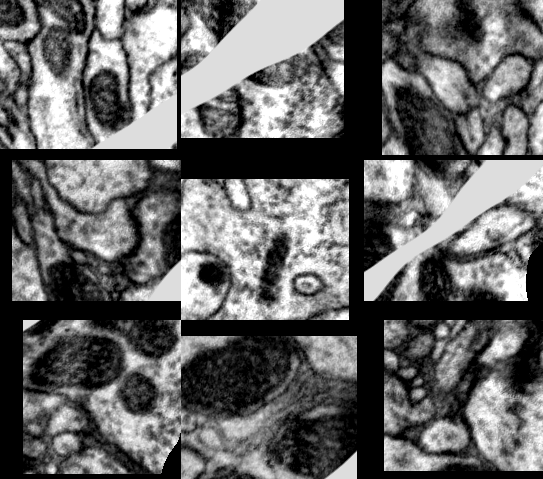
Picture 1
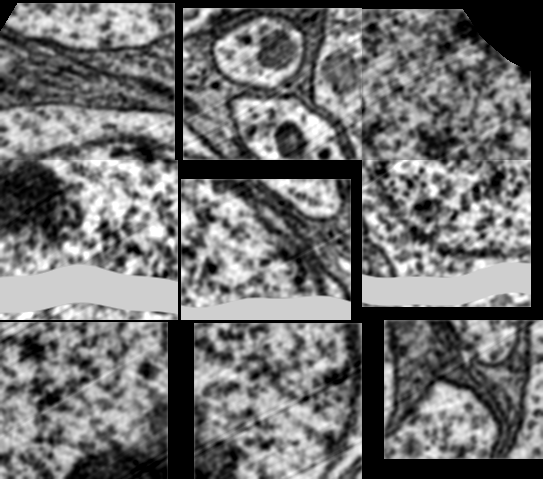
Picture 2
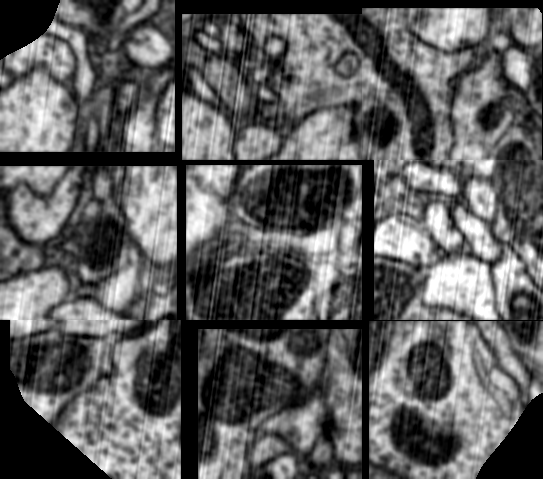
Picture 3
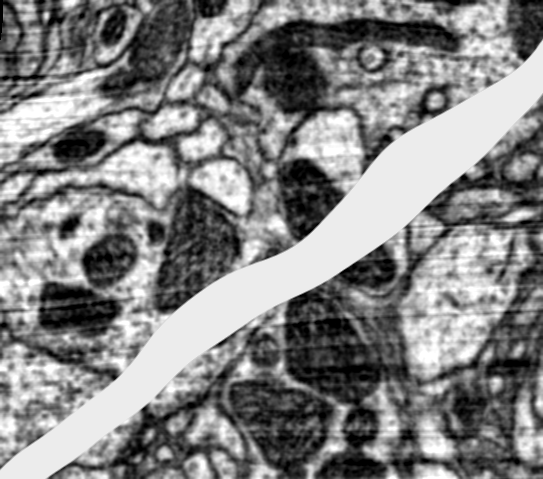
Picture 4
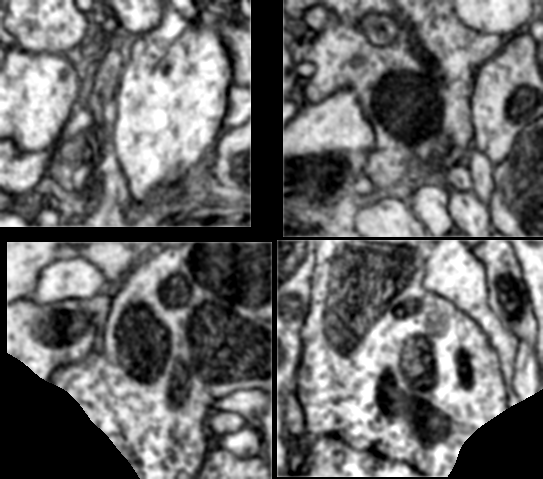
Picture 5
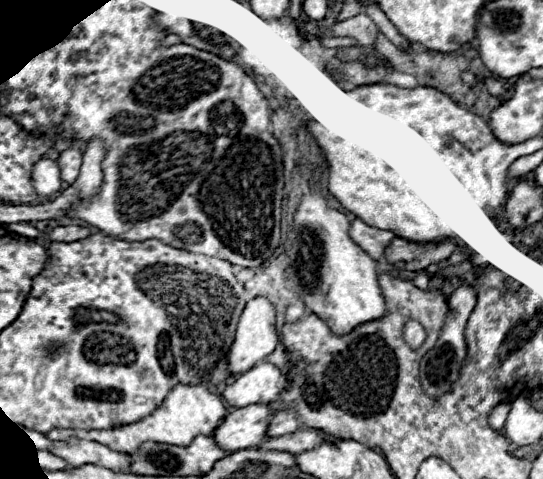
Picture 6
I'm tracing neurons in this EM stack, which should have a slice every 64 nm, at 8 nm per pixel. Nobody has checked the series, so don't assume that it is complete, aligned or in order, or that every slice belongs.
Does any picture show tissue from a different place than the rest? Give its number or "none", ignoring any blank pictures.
2

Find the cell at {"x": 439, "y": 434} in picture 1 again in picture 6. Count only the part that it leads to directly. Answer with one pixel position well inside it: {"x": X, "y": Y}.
{"x": 374, "y": 240}

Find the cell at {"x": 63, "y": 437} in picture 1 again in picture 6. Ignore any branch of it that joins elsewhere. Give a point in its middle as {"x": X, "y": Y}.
{"x": 45, "y": 179}

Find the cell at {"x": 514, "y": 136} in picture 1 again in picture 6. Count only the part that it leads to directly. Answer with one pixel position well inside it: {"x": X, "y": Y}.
{"x": 260, "y": 382}

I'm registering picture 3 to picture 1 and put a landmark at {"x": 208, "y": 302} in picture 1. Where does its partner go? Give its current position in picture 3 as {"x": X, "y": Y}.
{"x": 436, "y": 39}

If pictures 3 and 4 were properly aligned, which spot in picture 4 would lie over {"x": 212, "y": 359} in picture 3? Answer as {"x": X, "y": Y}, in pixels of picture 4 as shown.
{"x": 323, "y": 431}

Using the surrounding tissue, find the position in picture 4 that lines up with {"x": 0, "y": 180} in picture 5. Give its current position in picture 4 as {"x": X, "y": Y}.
{"x": 539, "y": 469}

